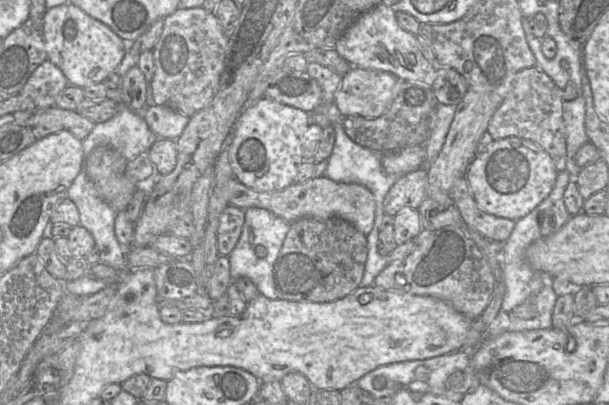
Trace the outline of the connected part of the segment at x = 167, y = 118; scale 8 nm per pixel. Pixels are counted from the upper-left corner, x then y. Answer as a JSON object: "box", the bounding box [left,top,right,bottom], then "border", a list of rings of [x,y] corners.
{"box":[141,106,190,140],"border":[[[146,106],[141,112],[148,127],[158,136],[176,140],[187,126],[190,117],[168,106]]]}

